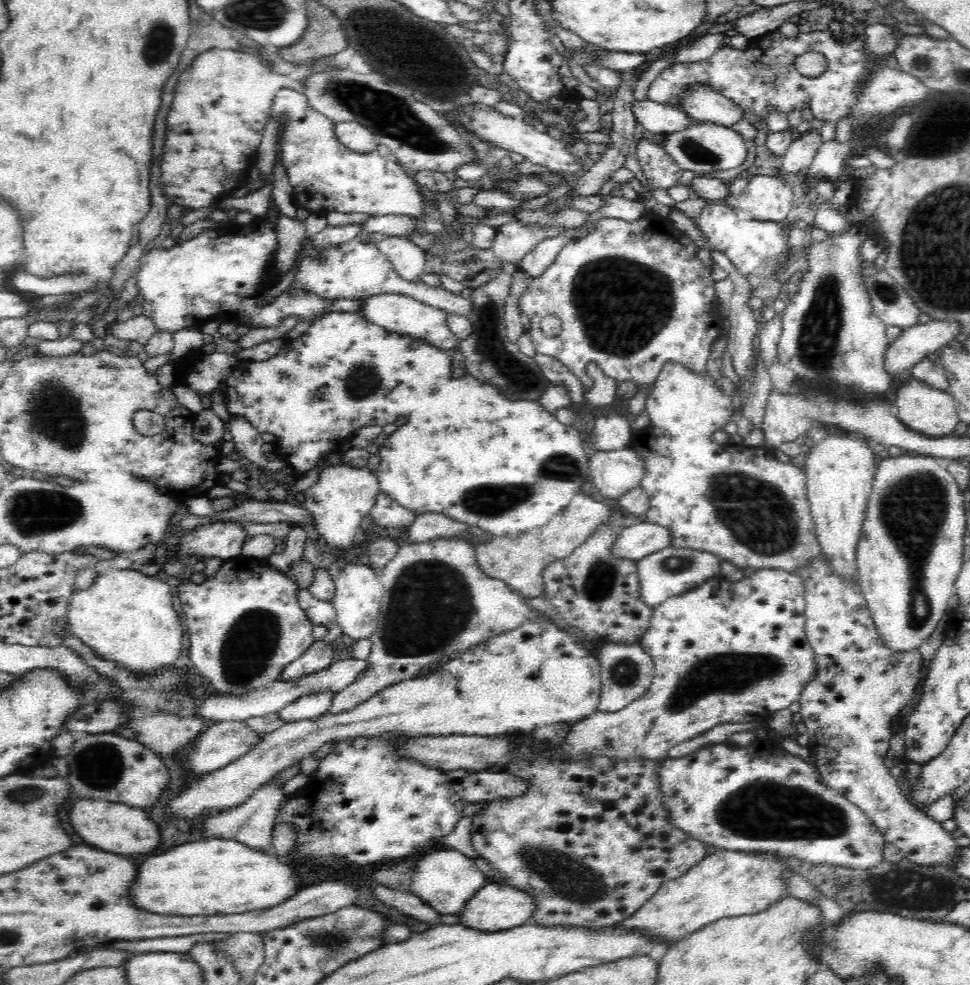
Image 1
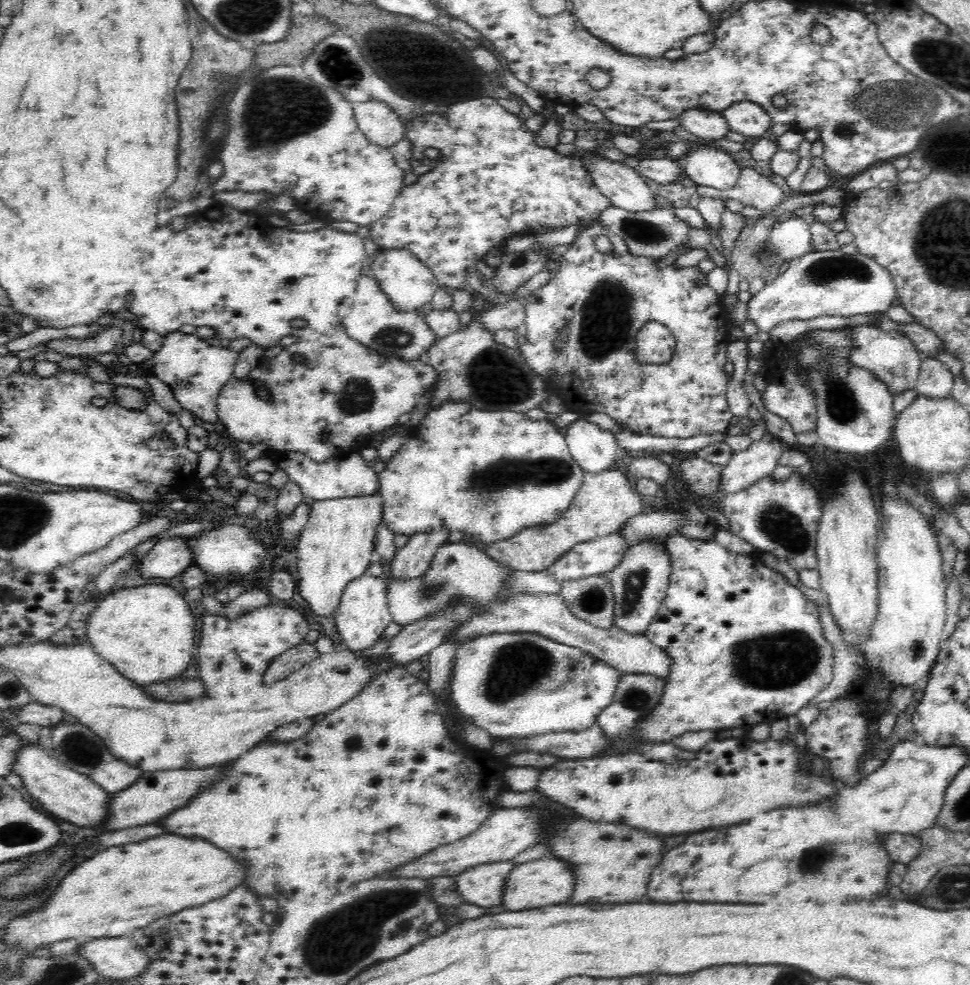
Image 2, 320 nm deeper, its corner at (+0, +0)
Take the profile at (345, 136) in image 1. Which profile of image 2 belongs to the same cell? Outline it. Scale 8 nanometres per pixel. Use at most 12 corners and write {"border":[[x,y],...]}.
{"border":[[367,100],[352,107],[370,142],[391,147],[406,127],[388,103]]}

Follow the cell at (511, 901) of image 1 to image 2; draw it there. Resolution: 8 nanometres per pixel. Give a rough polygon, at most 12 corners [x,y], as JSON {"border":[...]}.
{"border":[[558,857],[517,864],[503,893],[508,910],[560,904],[575,873]]}

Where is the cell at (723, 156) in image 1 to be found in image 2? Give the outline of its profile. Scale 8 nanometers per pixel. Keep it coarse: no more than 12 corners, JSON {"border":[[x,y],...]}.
{"border":[[713,145],[682,158],[696,186],[732,188],[741,169]]}

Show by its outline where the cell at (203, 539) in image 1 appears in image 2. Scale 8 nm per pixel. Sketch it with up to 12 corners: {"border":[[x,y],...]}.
{"border":[[164,538],[136,564],[144,578],[181,576],[188,539]]}

